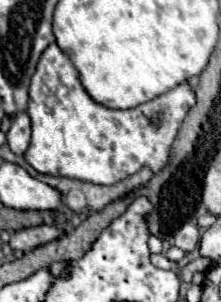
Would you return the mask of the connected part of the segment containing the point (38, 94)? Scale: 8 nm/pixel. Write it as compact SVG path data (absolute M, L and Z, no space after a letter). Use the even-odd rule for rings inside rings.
M51 44L39 64L37 70L31 78L31 88L29 88L29 108L27 114L31 116L31 144L25 152L25 160L41 174L51 174L51 176L67 176L83 182L93 182L93 184L115 184L131 174L135 174L139 168L149 166L153 172L161 172L163 166L167 164L171 144L179 132L179 126L187 114L187 110L195 104L195 92L189 84L179 84L177 88L145 102L129 110L111 110L103 104L97 104L87 90L83 88L79 74L73 66L73 62L61 52L57 44Z

